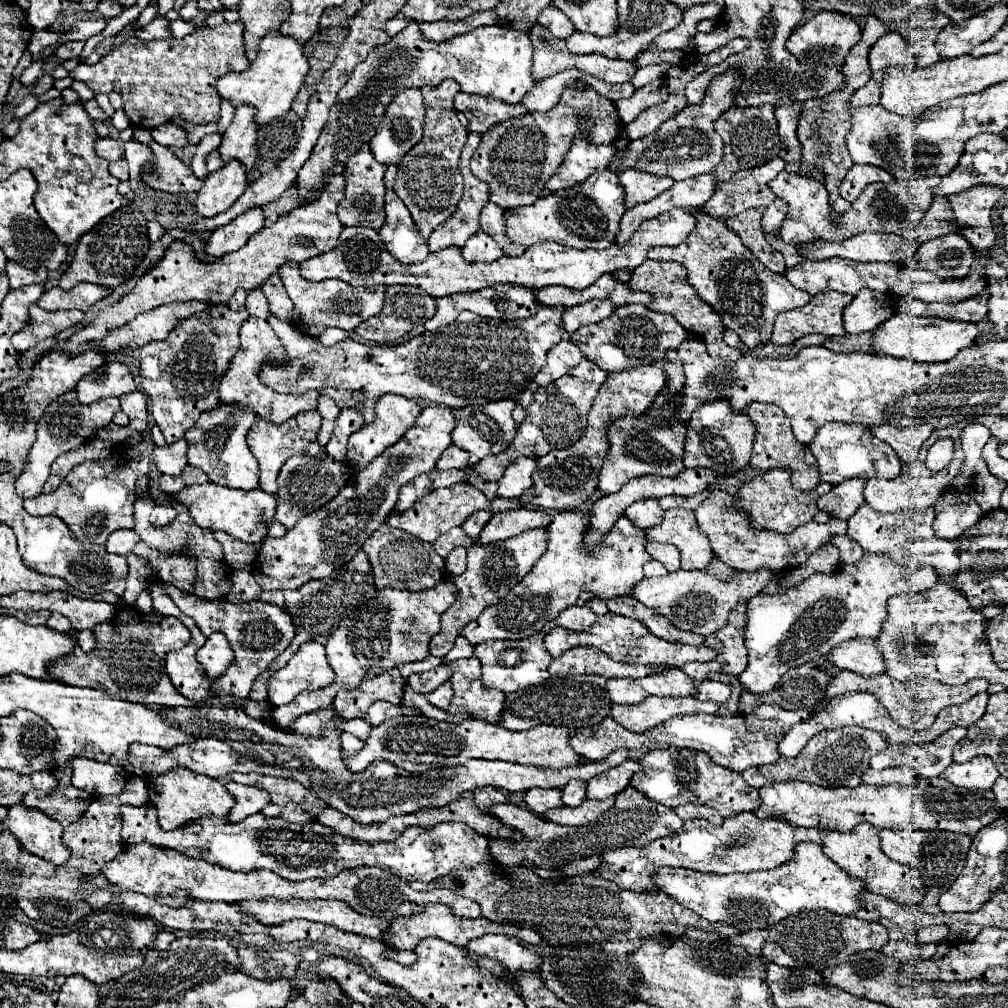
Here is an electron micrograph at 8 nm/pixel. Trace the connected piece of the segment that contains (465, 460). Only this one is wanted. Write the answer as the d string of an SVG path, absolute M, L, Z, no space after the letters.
M450 445L438 459L438 469L462 469L470 463L470 455L460 447Z

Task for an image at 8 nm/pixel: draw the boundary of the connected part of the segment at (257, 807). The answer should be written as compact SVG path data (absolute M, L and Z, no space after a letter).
M234 781L226 783L226 789L236 797L234 807L230 809L226 821L242 821L254 813L260 813L268 803L270 803L270 795L264 789L258 787L250 787L250 785L238 785Z

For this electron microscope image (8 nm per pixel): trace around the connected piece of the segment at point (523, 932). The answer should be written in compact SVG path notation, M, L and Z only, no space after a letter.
M436 903L436 905L428 905L424 909L424 913L420 915L410 915L410 917L398 917L390 923L390 933L386 935L386 943L394 949L406 949L406 951L412 951L422 939L426 937L438 937L438 939L444 939L448 943L454 943L454 945L460 945L460 947L466 947L472 939L478 939L478 937L484 937L488 933L502 933L506 937L514 937L518 941L524 941L526 945L538 945L542 941L542 935L538 935L534 929L522 929L522 927L516 927L516 925L508 925L508 923L492 923L484 917L478 917L478 919L458 919L450 907L442 905L442 903Z

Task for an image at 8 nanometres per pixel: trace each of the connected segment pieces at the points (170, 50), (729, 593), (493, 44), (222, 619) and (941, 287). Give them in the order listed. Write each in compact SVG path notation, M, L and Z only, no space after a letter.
M236 21L218 27L204 25L182 39L142 41L130 37L96 65L78 63L68 75L74 81L86 83L94 93L118 91L124 99L126 115L142 129L172 123L178 115L192 123L216 123L222 100L216 91L218 79L232 71L246 71L250 65L244 53L242 31L244 25Z
M676 571L668 573L666 577L650 577L642 579L634 585L634 591L630 593L638 603L658 611L664 615L674 627L682 631L694 631L700 635L710 635L724 627L728 613L740 599L748 601L756 593L760 593L766 583L774 577L772 571L752 571L752 573L738 573L730 583L722 585L722 581L710 577L706 571Z
M410 23L402 33L392 37L390 43L376 47L368 59L354 67L348 83L338 93L338 101L330 109L330 119L312 149L312 155L296 177L298 205L304 205L314 191L324 187L326 173L334 165L346 163L362 143L370 143L376 135L380 119L394 99L394 95L408 87L438 85L444 79L460 83L464 93L494 95L506 103L518 103L534 85L532 69L532 43L524 31L506 29L500 25L482 26L475 31L454 37L448 43L430 43L420 33L420 23Z
M166 583L164 587L166 587L168 595L174 599L174 603L178 605L178 609L194 619L194 623L198 625L202 635L210 635L210 633L220 631L226 635L226 639L230 641L230 645L234 649L234 655L236 655L234 665L230 665L230 669L212 685L214 695L220 695L220 689L222 689L224 693L230 693L230 695L240 697L240 699L248 697L252 681L262 671L268 669L268 665L276 659L276 655L280 655L296 635L296 627L292 623L290 613L286 609L272 605L272 603L264 603L264 601L230 603L226 599L200 601L196 595L184 595L182 591L178 591L170 583Z
M826 259L826 261L800 261L796 267L786 269L784 277L798 289L810 293L812 297L824 291L840 291L848 295L858 295L860 289L868 287L880 293L892 293L892 295L914 295L916 299L924 303L958 303L968 297L978 295L980 291L986 289L986 281L980 279L976 273L964 277L964 279L940 279L932 271L920 271L920 269L910 269L904 265L894 265L894 263L860 263L860 261L850 261L850 259Z

